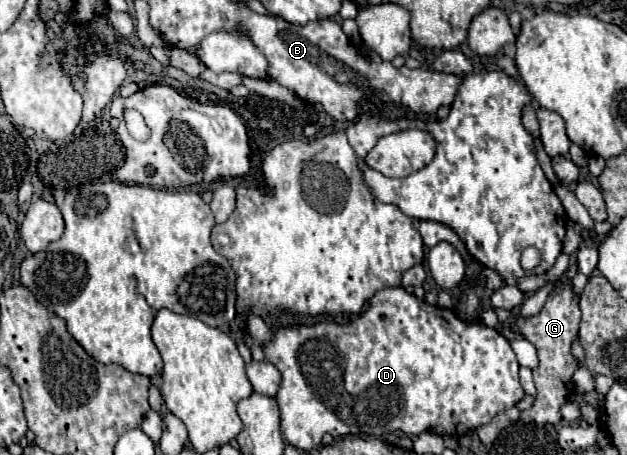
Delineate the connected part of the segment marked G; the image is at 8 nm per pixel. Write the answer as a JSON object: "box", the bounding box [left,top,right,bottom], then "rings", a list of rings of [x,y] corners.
{"box":[510,280,580,424],"rings":[[[560,280],[558,286],[550,292],[544,308],[536,316],[516,316],[510,322],[510,328],[518,334],[522,334],[528,342],[532,342],[538,350],[538,366],[532,370],[534,384],[536,384],[536,398],[534,404],[528,410],[522,410],[520,418],[524,422],[536,422],[536,424],[560,424],[560,408],[572,398],[574,394],[574,382],[572,374],[578,370],[578,360],[572,354],[572,342],[578,340],[578,324],[580,324],[580,306],[578,296],[572,290],[570,280]]]}

